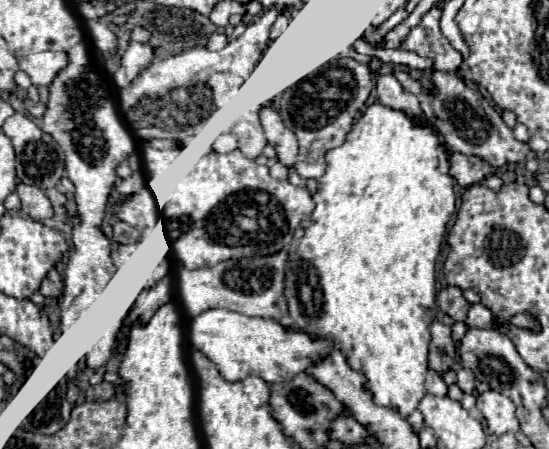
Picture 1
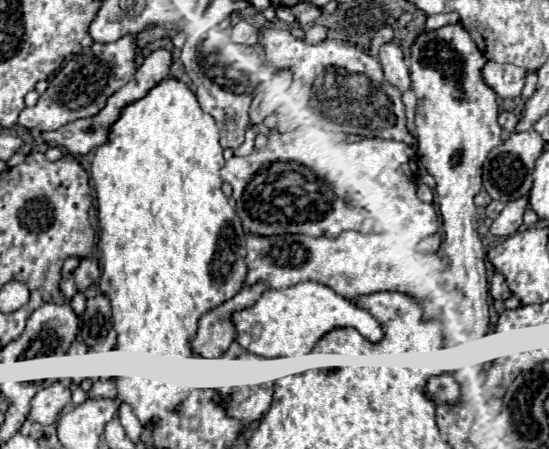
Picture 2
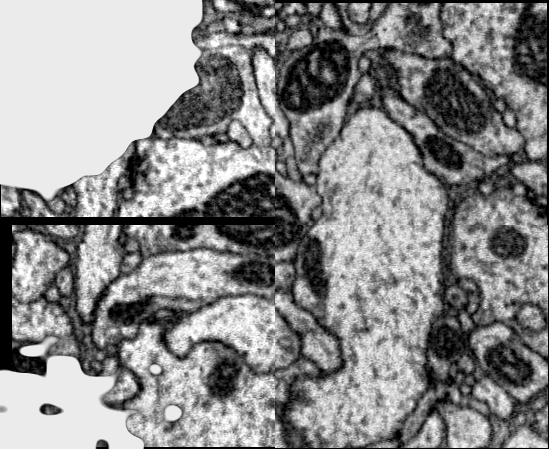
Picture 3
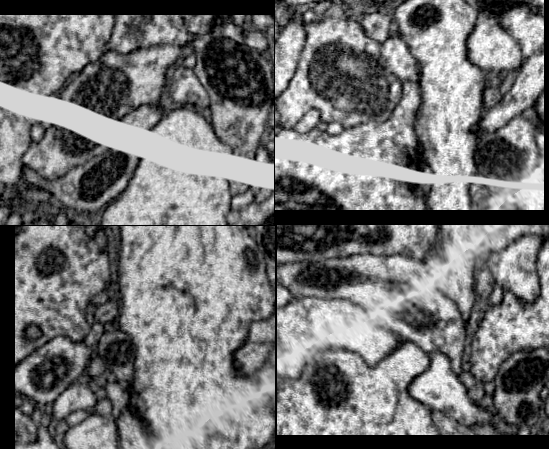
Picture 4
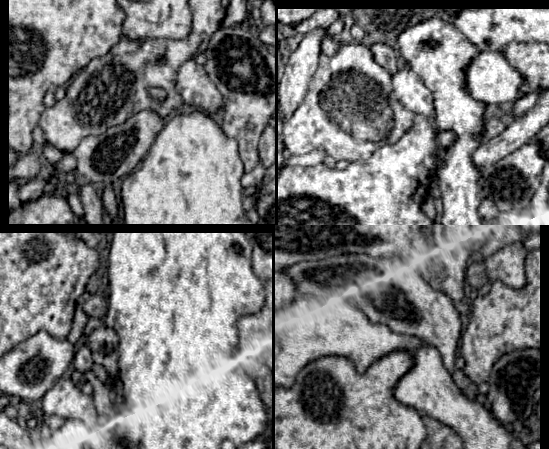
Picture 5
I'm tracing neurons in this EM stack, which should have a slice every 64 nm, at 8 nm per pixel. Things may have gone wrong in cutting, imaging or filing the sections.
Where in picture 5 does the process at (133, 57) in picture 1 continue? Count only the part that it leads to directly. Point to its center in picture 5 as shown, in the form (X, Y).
(416, 99)

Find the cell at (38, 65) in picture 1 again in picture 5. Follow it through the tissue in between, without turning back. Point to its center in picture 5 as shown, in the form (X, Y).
(489, 80)

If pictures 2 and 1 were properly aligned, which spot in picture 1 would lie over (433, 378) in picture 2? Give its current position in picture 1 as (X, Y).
(136, 376)

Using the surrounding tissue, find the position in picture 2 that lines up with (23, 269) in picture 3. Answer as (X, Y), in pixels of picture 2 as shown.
(539, 268)

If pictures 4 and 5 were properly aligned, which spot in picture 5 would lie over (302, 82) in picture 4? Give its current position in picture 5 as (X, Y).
(311, 112)

